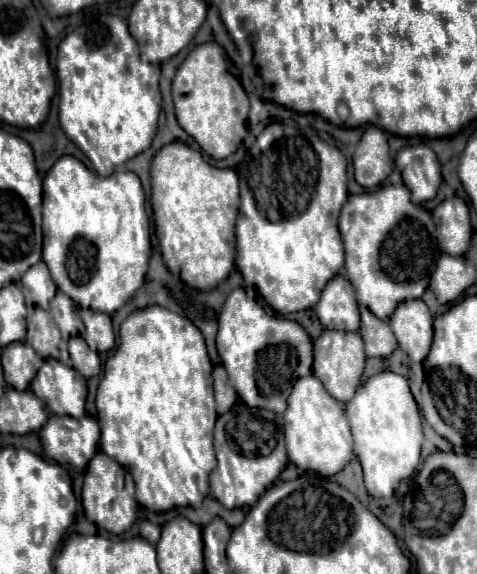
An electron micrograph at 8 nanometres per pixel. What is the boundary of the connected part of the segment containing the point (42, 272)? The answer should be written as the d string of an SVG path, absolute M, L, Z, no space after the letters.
M44 262L34 264L24 276L22 276L22 288L26 290L32 304L48 310L50 300L56 294L56 284L50 278L50 272Z

